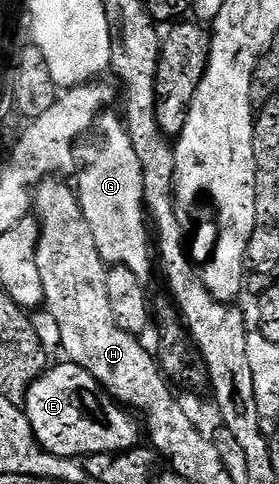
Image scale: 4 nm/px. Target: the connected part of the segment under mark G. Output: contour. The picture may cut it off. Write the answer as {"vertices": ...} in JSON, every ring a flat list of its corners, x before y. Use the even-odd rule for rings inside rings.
{"vertices":[[107,112,98,119,95,143,82,147,81,162,78,171,79,186,77,193,79,203,85,212,85,220,89,220,89,228,93,228,93,240,97,240,97,252,103,257,108,267,127,266,133,276,144,280,150,279,151,264,153,268,153,234,149,229,149,219,143,204,143,177,141,163,137,161,137,152,133,152,133,140,129,140,127,127,123,125,118,113]]}

